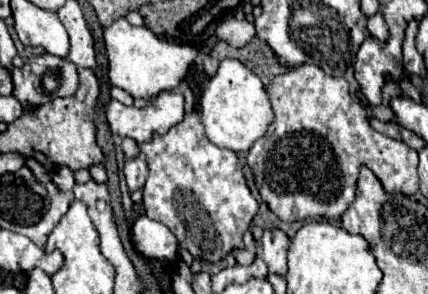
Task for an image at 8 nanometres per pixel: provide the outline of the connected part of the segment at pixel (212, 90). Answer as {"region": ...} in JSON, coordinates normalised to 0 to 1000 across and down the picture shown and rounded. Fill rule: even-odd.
{"region":[[[523,201],[505,255],[481,289],[472,337],[472,425],[486,473],[519,507],[579,514],[636,418],[636,371],[612,276],[551,201]]]}

